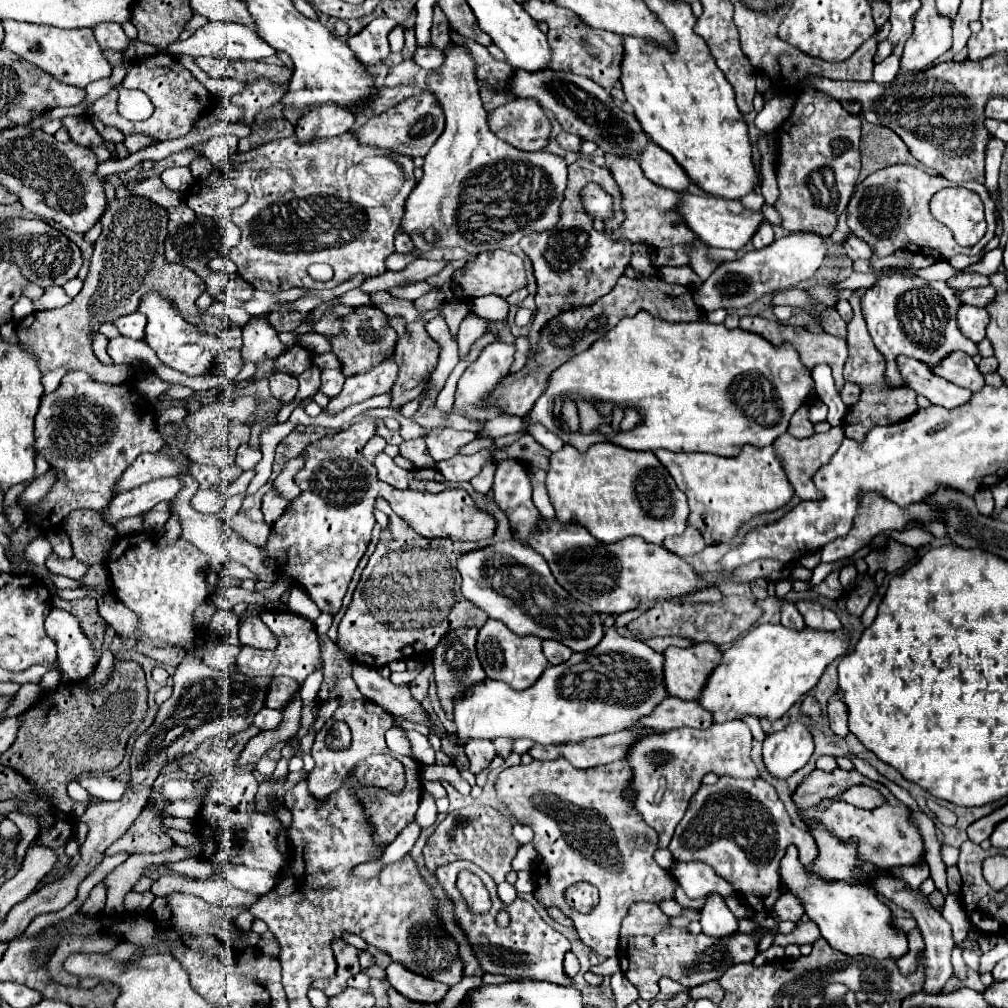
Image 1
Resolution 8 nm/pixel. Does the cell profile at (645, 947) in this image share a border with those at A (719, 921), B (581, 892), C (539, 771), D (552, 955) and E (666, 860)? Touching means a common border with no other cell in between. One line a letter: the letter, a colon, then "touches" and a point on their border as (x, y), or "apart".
A: touches (720, 937)
B: apart
C: touches (626, 915)
D: apart
E: apart

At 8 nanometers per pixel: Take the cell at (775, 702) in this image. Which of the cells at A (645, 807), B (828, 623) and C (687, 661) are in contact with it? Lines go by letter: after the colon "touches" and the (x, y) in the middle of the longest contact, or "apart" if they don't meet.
A: touches (727, 721)
B: touches (822, 629)
C: touches (709, 675)

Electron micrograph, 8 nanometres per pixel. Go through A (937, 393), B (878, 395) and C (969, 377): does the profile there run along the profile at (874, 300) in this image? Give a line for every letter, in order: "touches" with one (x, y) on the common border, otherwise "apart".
A: touches (914, 359)
B: touches (875, 347)
C: touches (950, 354)

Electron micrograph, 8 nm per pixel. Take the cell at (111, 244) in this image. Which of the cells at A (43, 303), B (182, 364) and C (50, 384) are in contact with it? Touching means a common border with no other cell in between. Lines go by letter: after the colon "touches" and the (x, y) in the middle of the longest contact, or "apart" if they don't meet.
A: touches (54, 308)
B: touches (171, 304)
C: touches (56, 368)

